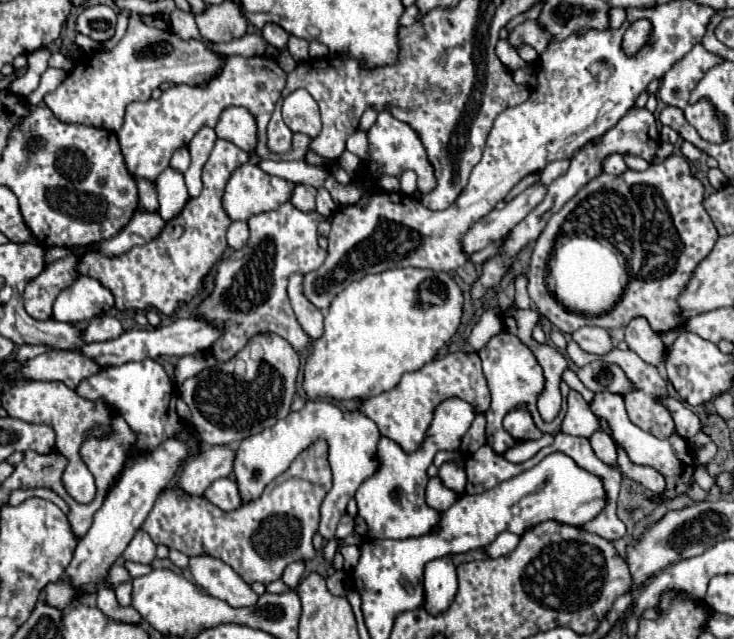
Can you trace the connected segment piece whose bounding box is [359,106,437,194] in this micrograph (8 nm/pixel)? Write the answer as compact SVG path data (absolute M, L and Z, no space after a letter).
M385 106L379 116L377 116L377 122L369 128L367 132L369 136L369 148L371 148L371 156L373 160L365 166L365 174L361 174L361 182L369 182L369 186L375 186L379 174L393 174L393 176L399 176L403 170L411 168L415 174L417 174L417 188L427 194L431 190L435 190L437 186L437 178L435 178L435 170L433 170L433 164L429 162L427 158L427 150L419 138L419 134L407 124L407 122L401 122L397 120L393 114L391 114L391 106Z

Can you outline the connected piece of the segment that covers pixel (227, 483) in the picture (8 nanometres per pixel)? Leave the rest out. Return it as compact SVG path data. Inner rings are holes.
M229 478L215 480L207 488L205 498L209 498L209 502L219 506L223 512L231 512L231 510L237 510L243 506L243 500L241 500L239 490L237 490L237 482L229 480Z

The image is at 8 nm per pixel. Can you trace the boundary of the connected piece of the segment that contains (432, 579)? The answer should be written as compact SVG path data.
M449 556L425 564L425 610L439 614L457 592L457 574Z

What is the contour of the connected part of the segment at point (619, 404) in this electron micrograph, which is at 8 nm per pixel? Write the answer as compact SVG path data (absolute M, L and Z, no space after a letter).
M597 392L593 396L593 400L589 402L589 408L593 410L595 416L599 416L601 420L605 420L611 428L611 436L615 440L617 446L623 446L629 460L633 464L641 464L641 466L651 466L657 472L661 472L665 476L666 488L665 496L667 498L675 498L679 494L683 494L691 480L693 480L693 470L695 470L695 460L693 460L693 450L689 446L689 442L685 442L685 438L681 438L679 434L673 434L671 438L659 440L649 432L643 432L639 426L635 426L625 412L625 404L623 404L623 396L621 394L609 394L609 392Z

